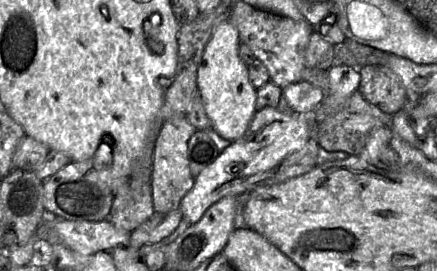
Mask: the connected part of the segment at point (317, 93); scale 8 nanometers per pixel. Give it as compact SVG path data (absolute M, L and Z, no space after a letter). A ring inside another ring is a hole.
M305 81L292 83L282 89L282 97L288 108L297 113L313 112L325 95L325 90Z

